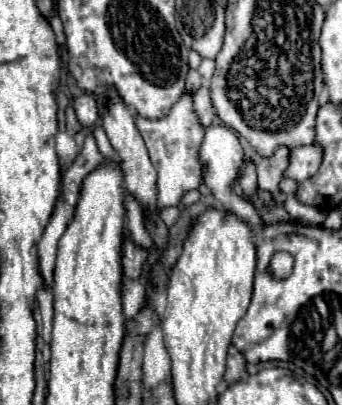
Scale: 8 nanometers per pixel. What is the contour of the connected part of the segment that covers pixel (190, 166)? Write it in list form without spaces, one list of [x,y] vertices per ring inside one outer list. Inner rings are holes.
[[[182,94],[180,102],[170,110],[162,120],[138,118],[136,126],[146,142],[150,160],[158,172],[158,208],[178,206],[184,192],[194,190],[202,182],[202,170],[198,166],[198,146],[202,144],[204,128],[198,124],[198,118],[192,110],[192,94]]]

